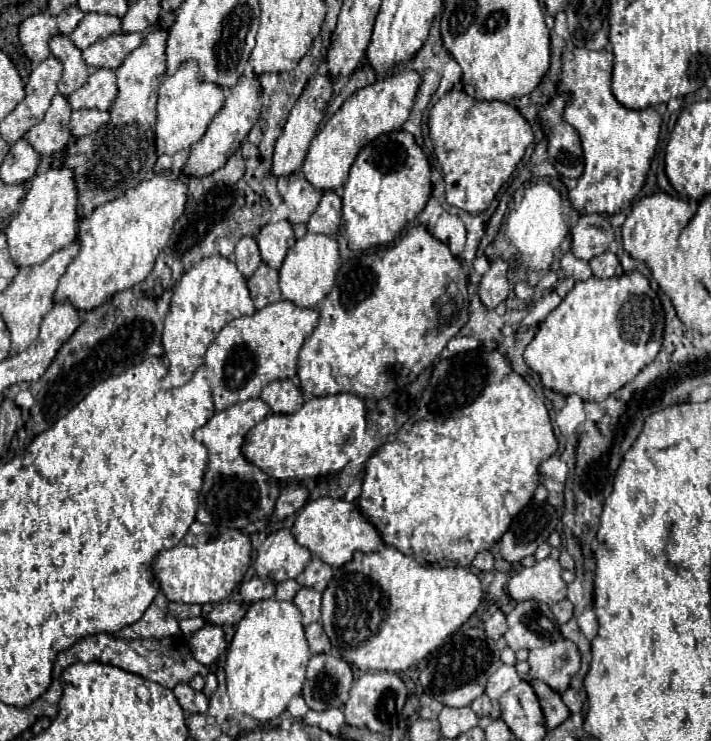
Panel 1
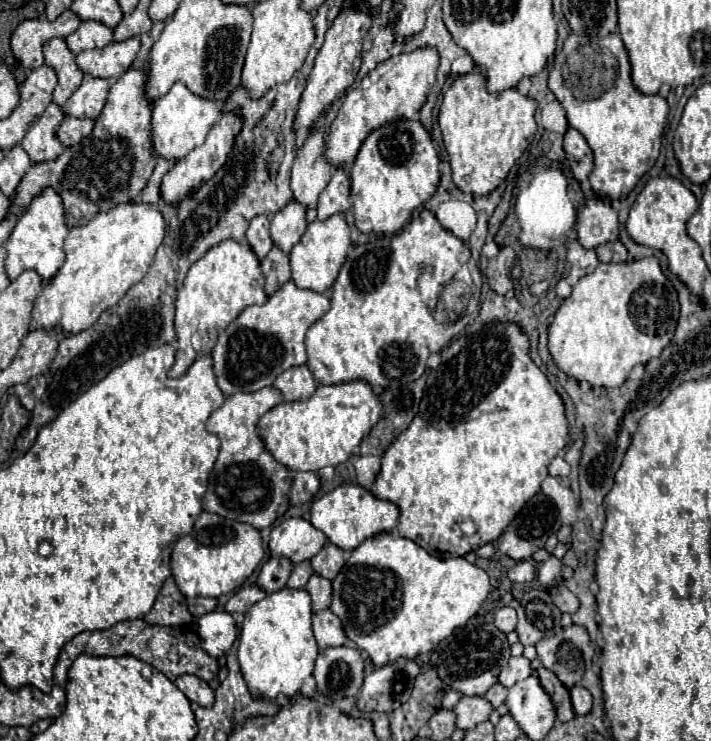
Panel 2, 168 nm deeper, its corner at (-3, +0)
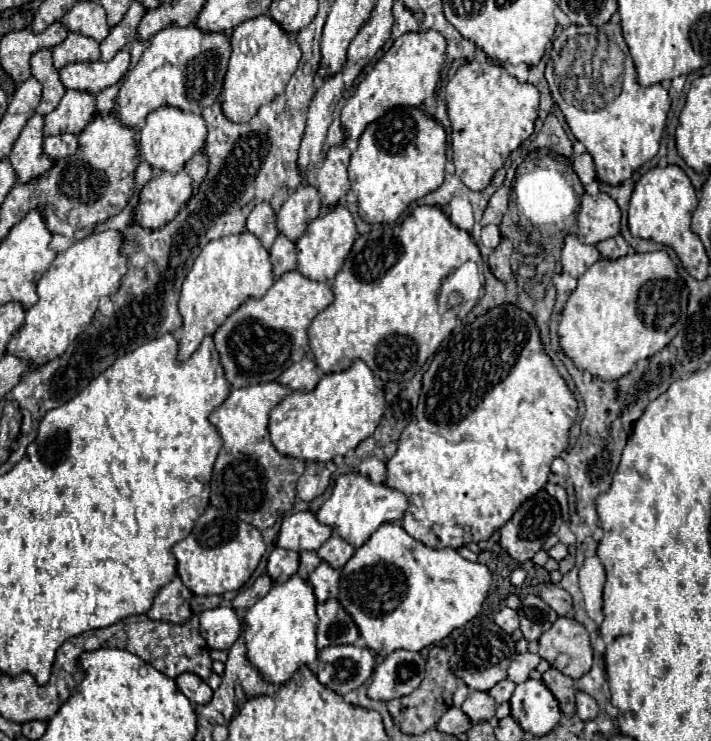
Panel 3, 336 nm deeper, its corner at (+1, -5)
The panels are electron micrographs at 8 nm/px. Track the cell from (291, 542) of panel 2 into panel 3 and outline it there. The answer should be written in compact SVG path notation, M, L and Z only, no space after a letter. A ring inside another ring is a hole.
M296 512L282 520L276 546L292 552L318 550L332 536L332 528L320 524L312 512Z

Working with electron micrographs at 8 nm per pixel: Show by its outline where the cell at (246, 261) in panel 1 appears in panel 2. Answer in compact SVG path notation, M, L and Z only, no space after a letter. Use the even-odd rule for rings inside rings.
M256 215L250 221L250 227L246 231L246 239L252 245L258 259L264 259L266 253L272 249L274 241L270 237L270 219L266 215Z

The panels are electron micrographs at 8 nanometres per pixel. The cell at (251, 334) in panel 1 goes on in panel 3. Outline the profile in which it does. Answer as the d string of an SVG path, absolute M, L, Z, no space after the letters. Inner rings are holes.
M292 270L280 276L260 300L250 298L234 314L230 314L214 334L214 344L230 386L236 390L274 382L288 366L308 356L310 346L306 330L316 314L320 314L332 302L332 298L334 294L328 284L312 282L300 272Z

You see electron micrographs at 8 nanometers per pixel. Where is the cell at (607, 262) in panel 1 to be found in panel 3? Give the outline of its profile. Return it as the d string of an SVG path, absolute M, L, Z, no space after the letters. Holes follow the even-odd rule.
M620 234L614 238L608 238L604 242L598 242L596 248L598 248L600 256L606 260L618 260L618 258L630 254L630 246L626 244L626 240Z

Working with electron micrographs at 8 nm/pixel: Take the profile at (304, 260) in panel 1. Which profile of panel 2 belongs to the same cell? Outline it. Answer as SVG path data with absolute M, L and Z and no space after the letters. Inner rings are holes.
M336 213L324 221L312 221L306 229L306 233L302 235L302 239L292 247L290 251L290 265L292 265L292 281L300 287L300 289L314 289L318 293L326 293L344 259L346 259L346 253L348 253L348 247L350 247L350 227L344 219L344 215Z

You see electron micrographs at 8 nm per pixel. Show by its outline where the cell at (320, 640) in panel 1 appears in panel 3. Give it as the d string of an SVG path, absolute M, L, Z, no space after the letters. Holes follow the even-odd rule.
M338 600L318 606L316 636L320 650L336 644L354 644L360 638L356 624L352 622L352 618L348 618L348 614L344 614L344 608Z

